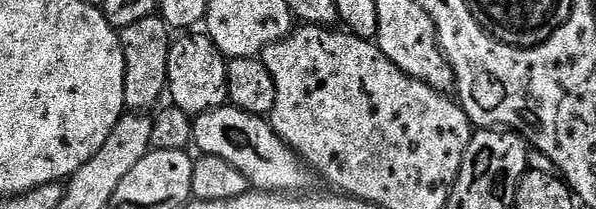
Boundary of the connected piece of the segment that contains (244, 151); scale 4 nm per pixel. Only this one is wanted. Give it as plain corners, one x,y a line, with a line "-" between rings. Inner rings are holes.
230,103
218,109
210,109
194,118
191,140
194,148
199,148
200,154
233,163
233,167
237,167
237,171
241,171
241,175
245,175
252,186
266,187
271,191
287,191
292,188
293,154
262,116
236,109

